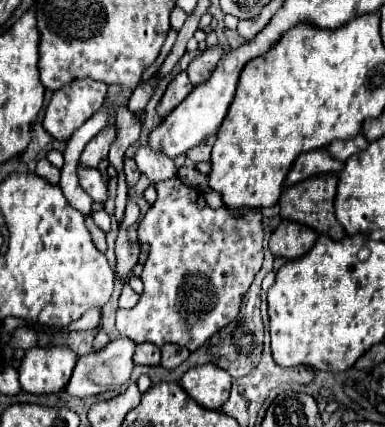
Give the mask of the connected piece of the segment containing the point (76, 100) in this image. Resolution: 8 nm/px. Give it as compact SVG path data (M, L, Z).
M74 79L56 91L44 113L44 129L56 141L68 141L72 133L98 111L108 95L108 85L94 79Z

